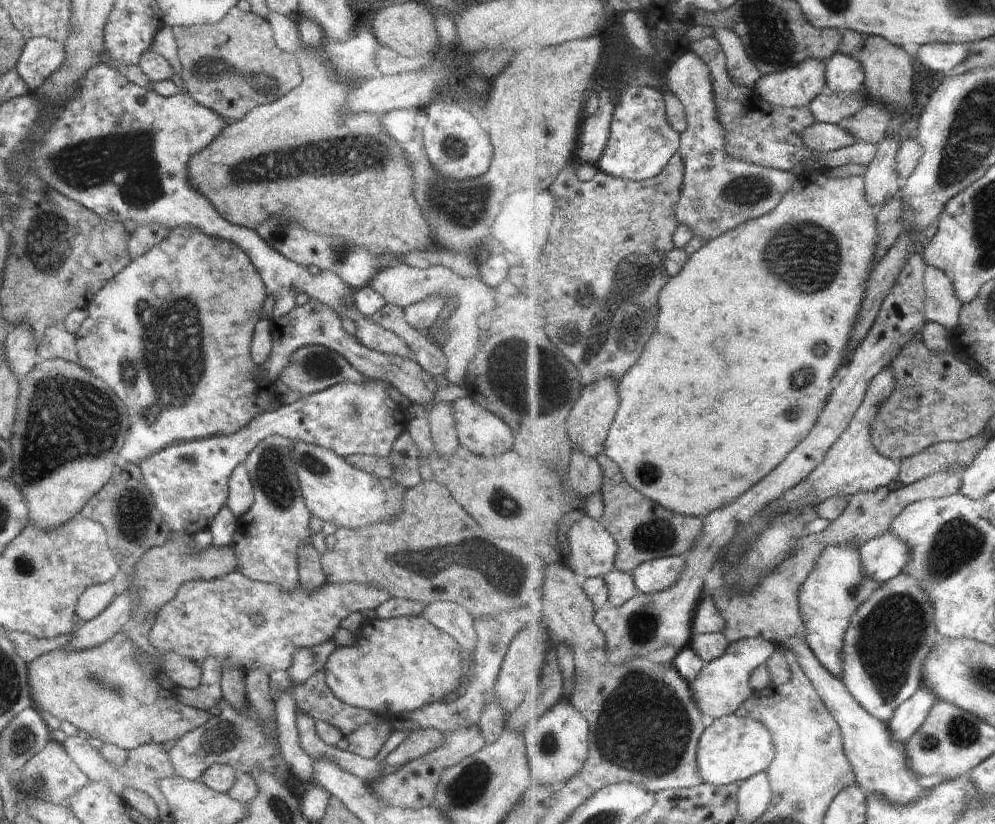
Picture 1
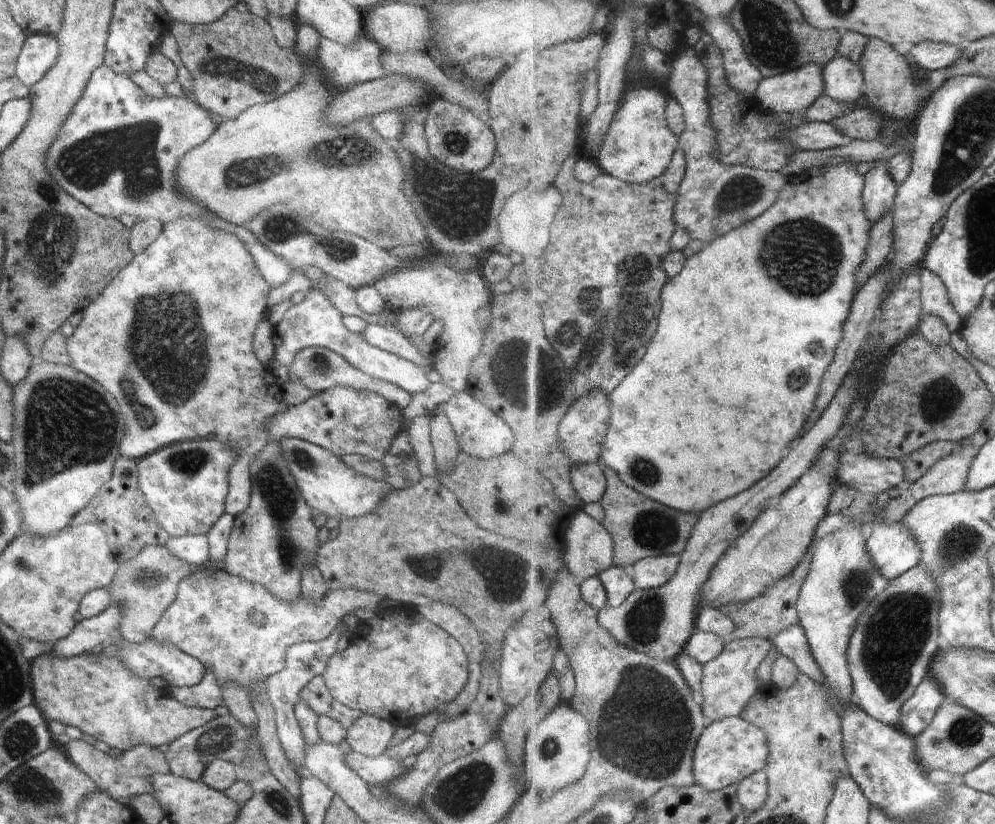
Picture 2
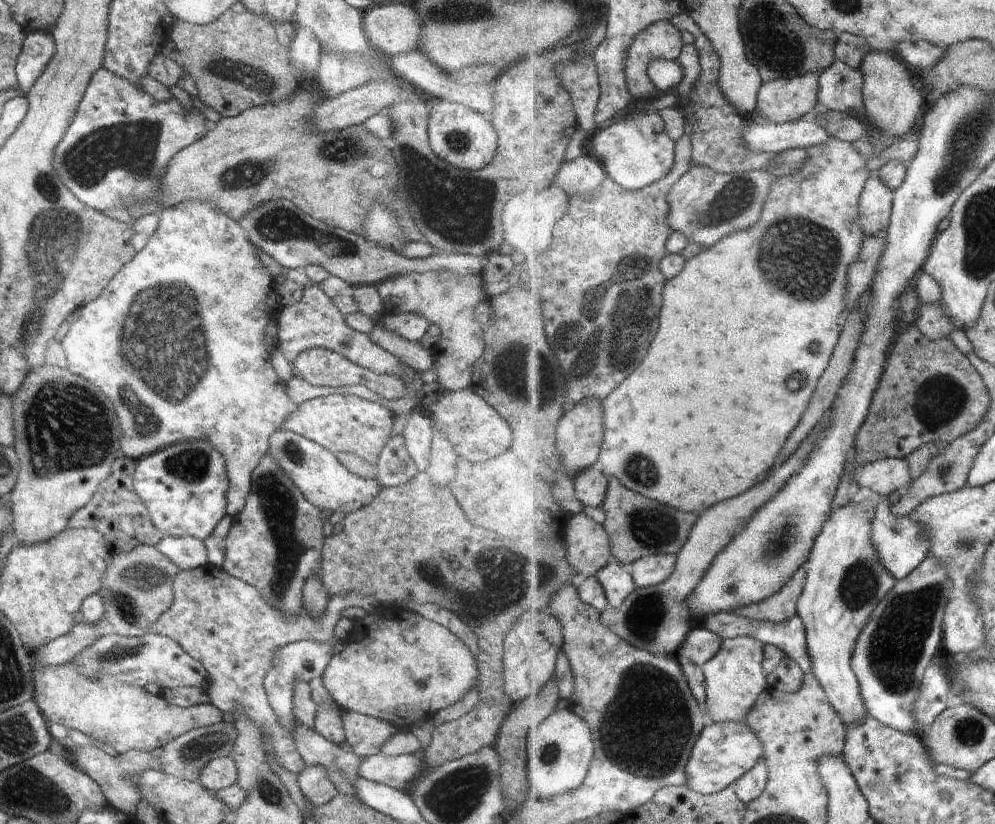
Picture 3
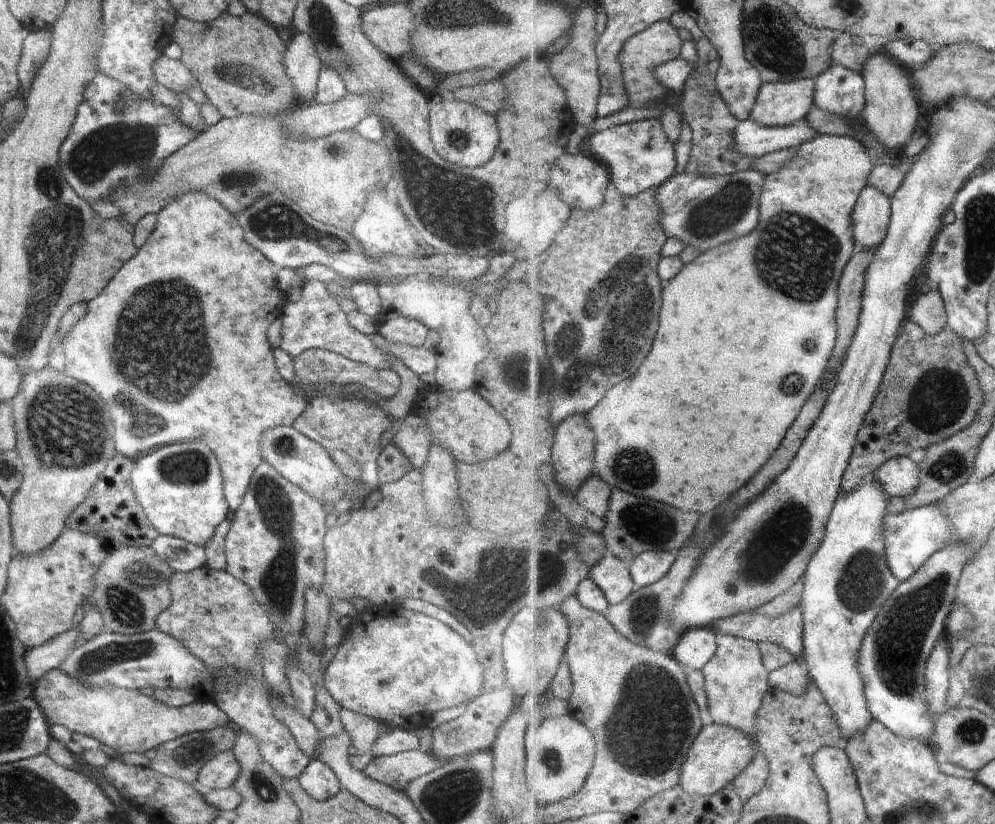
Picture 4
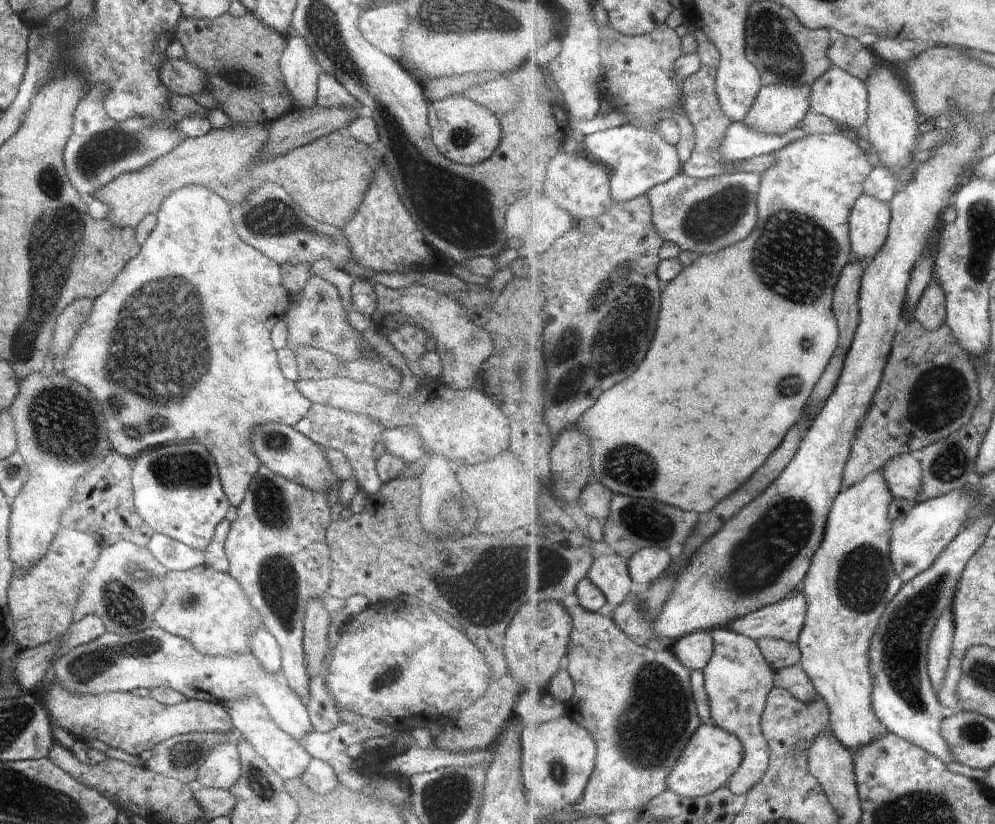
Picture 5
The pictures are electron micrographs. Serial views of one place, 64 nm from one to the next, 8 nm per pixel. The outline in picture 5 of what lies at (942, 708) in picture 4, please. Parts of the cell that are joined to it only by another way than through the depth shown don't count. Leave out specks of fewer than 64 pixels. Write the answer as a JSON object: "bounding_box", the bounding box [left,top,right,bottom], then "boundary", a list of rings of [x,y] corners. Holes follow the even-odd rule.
{"bounding_box":[929,607,956,691],"boundary":[[[953,607],[942,614],[929,645],[929,672],[936,691],[940,691],[947,678],[956,635],[956,618]]]}

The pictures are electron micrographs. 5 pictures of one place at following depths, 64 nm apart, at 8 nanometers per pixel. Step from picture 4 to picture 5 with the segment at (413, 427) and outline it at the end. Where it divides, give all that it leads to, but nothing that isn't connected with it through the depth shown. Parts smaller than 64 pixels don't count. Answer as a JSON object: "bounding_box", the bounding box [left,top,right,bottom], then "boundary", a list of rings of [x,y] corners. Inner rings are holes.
{"bounding_box":[376,427,424,463],"boundary":[[[411,427],[384,429],[376,443],[382,443],[386,453],[402,460],[404,463],[418,460],[424,452],[421,439]]]}

